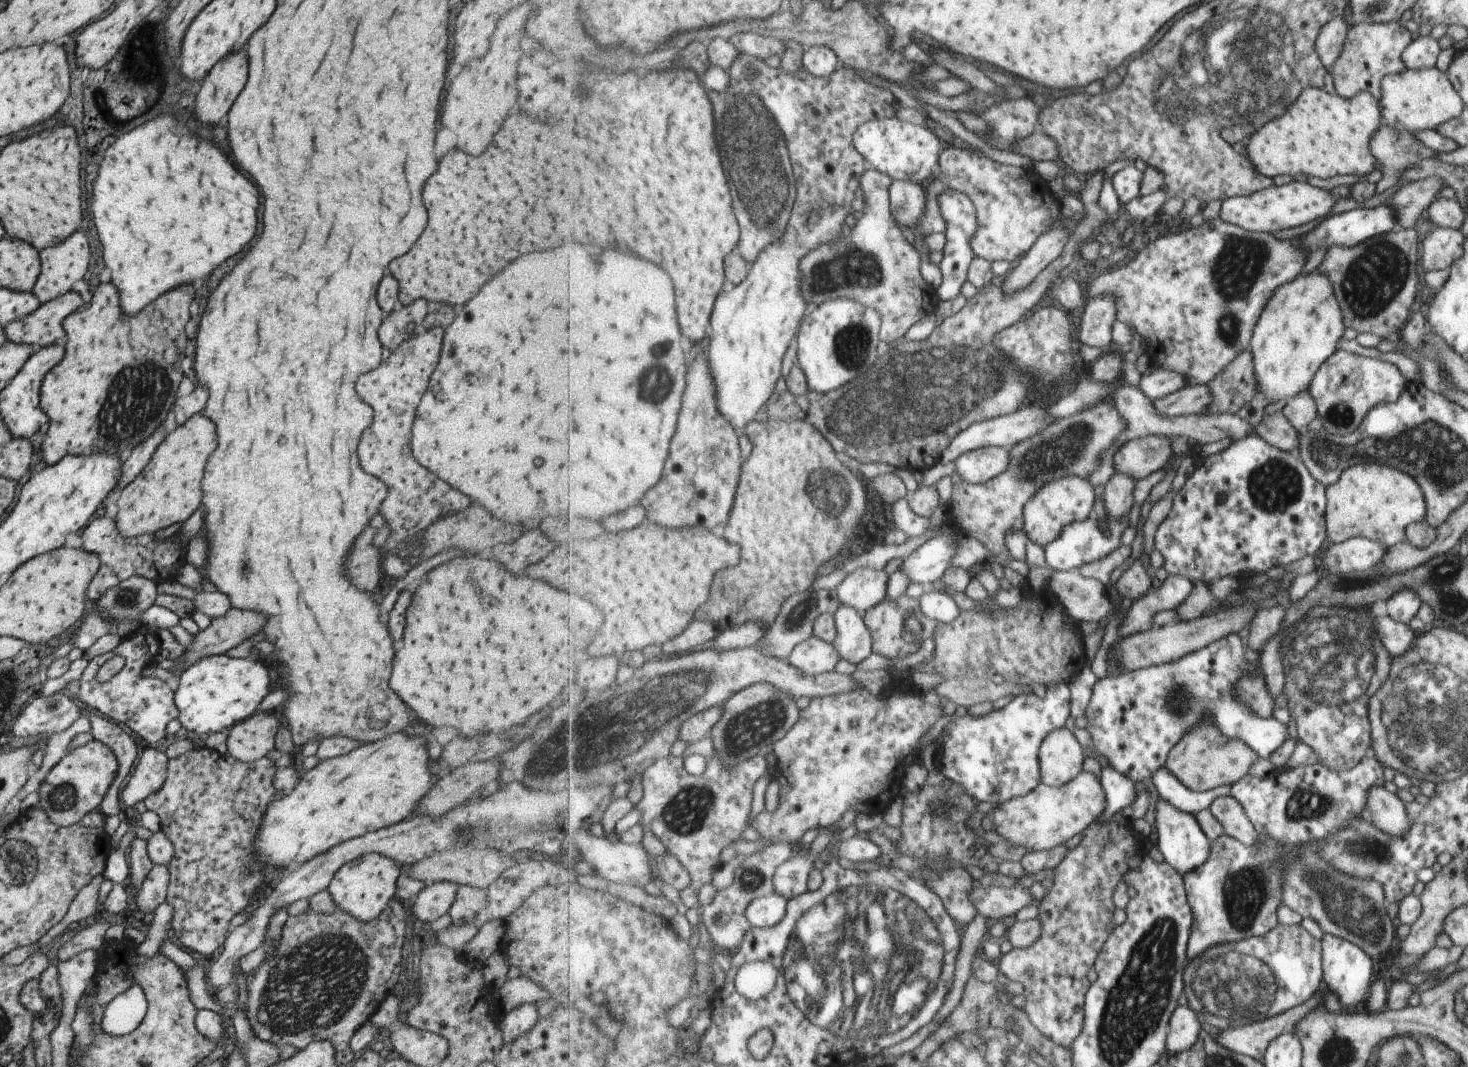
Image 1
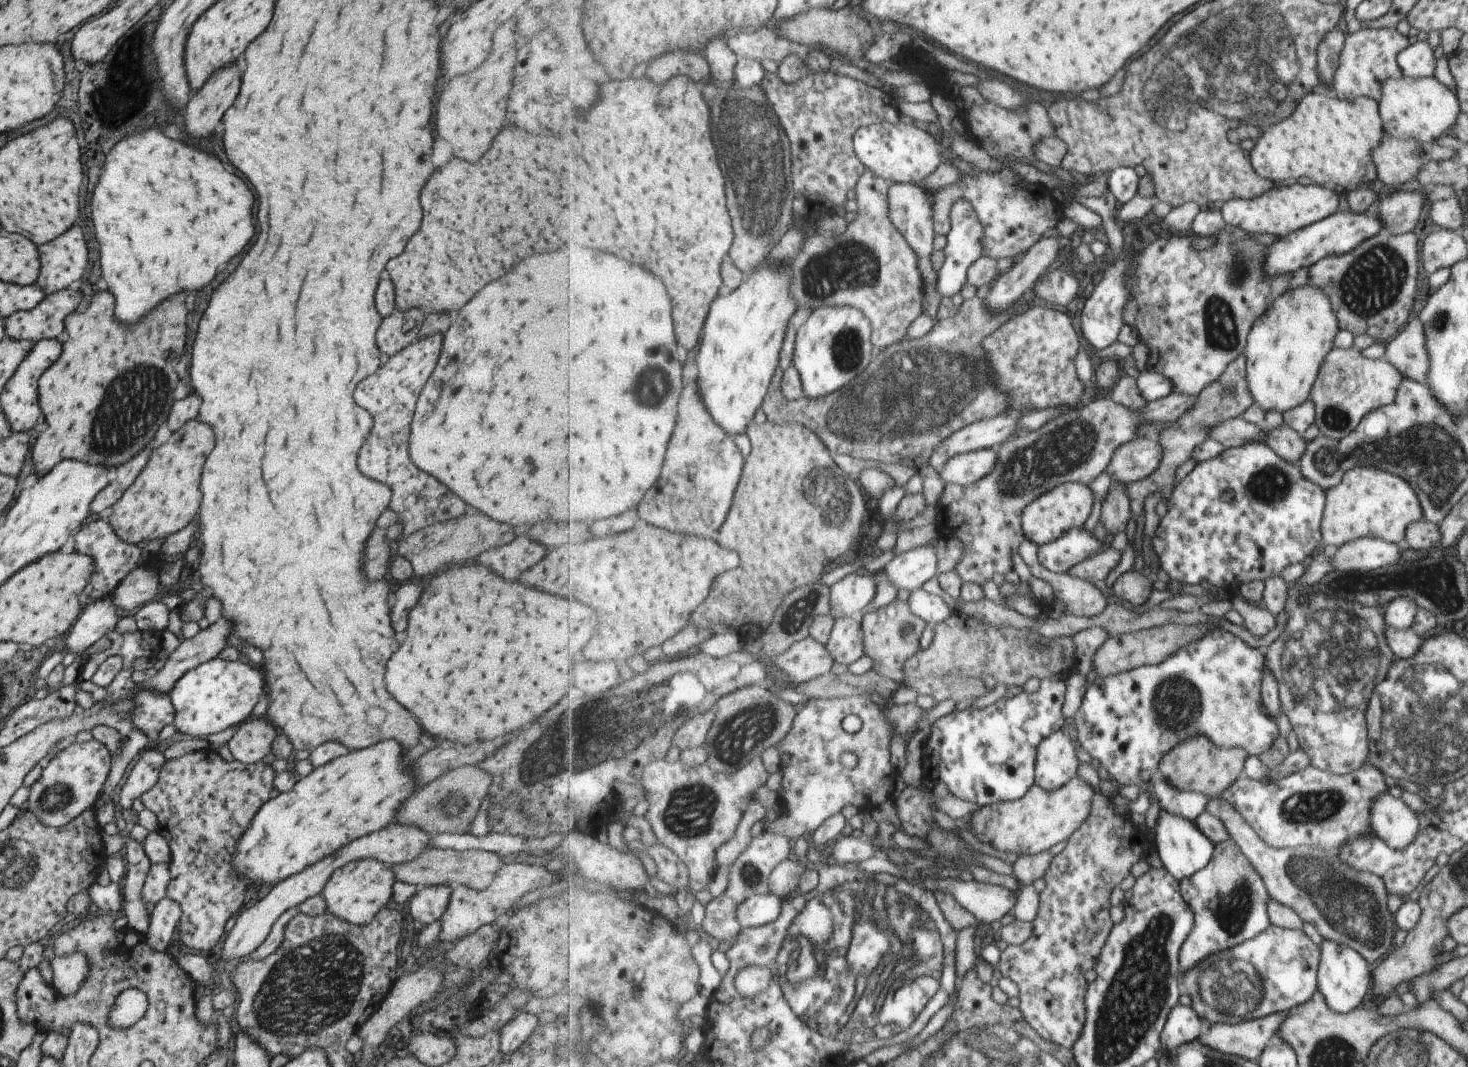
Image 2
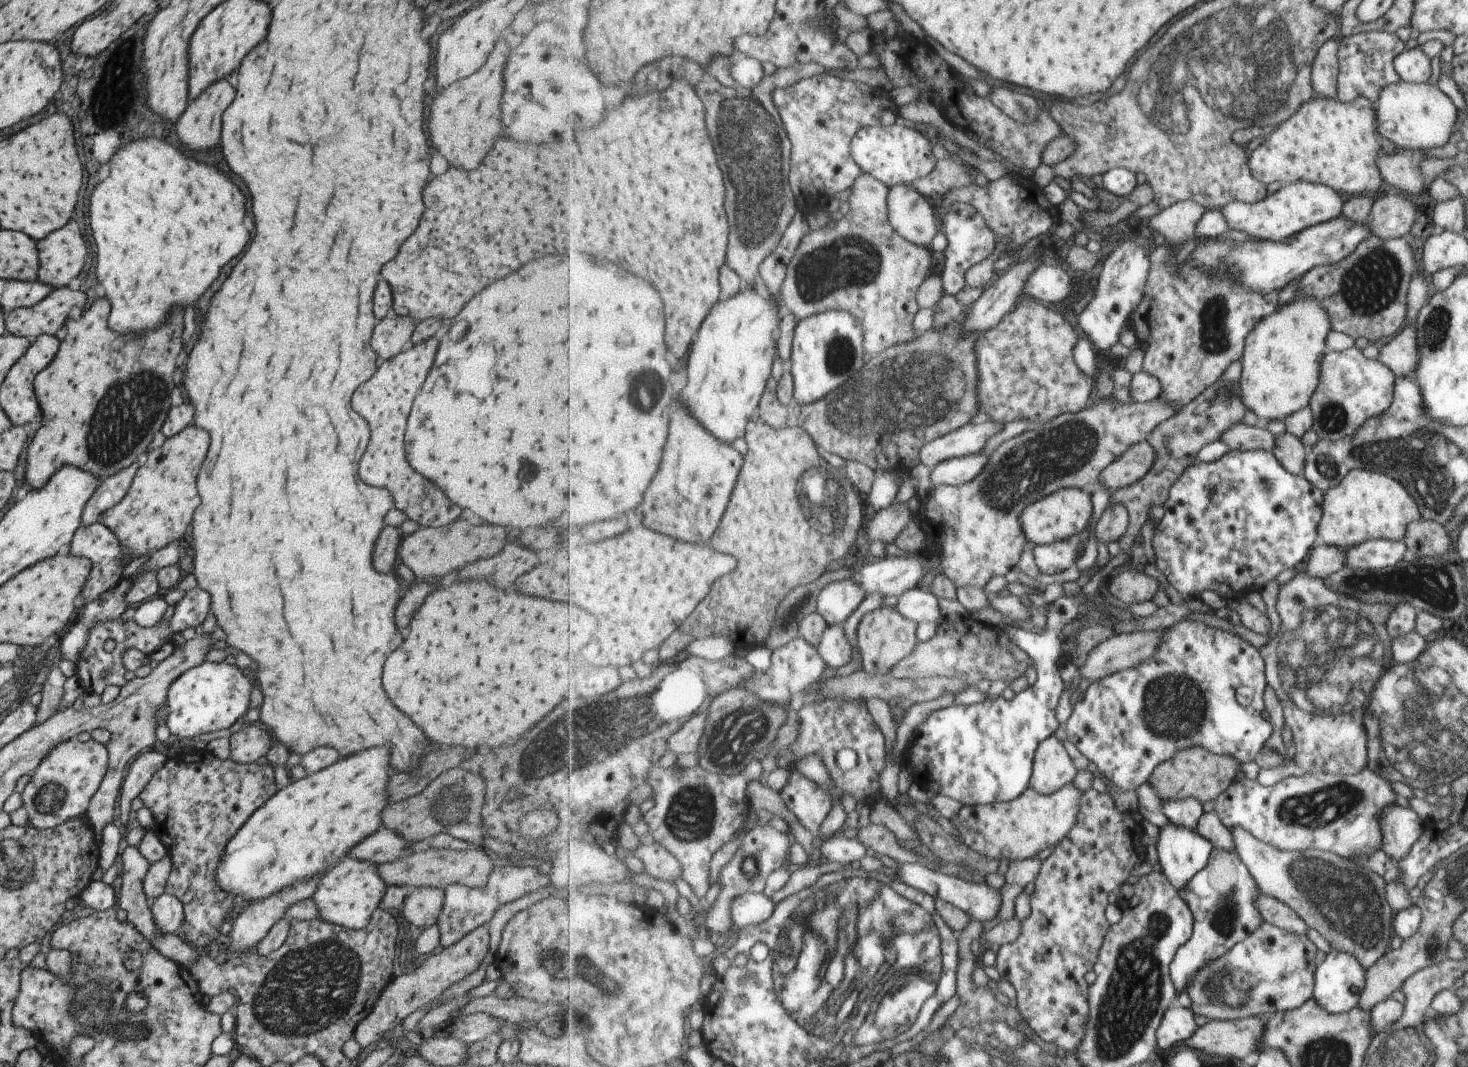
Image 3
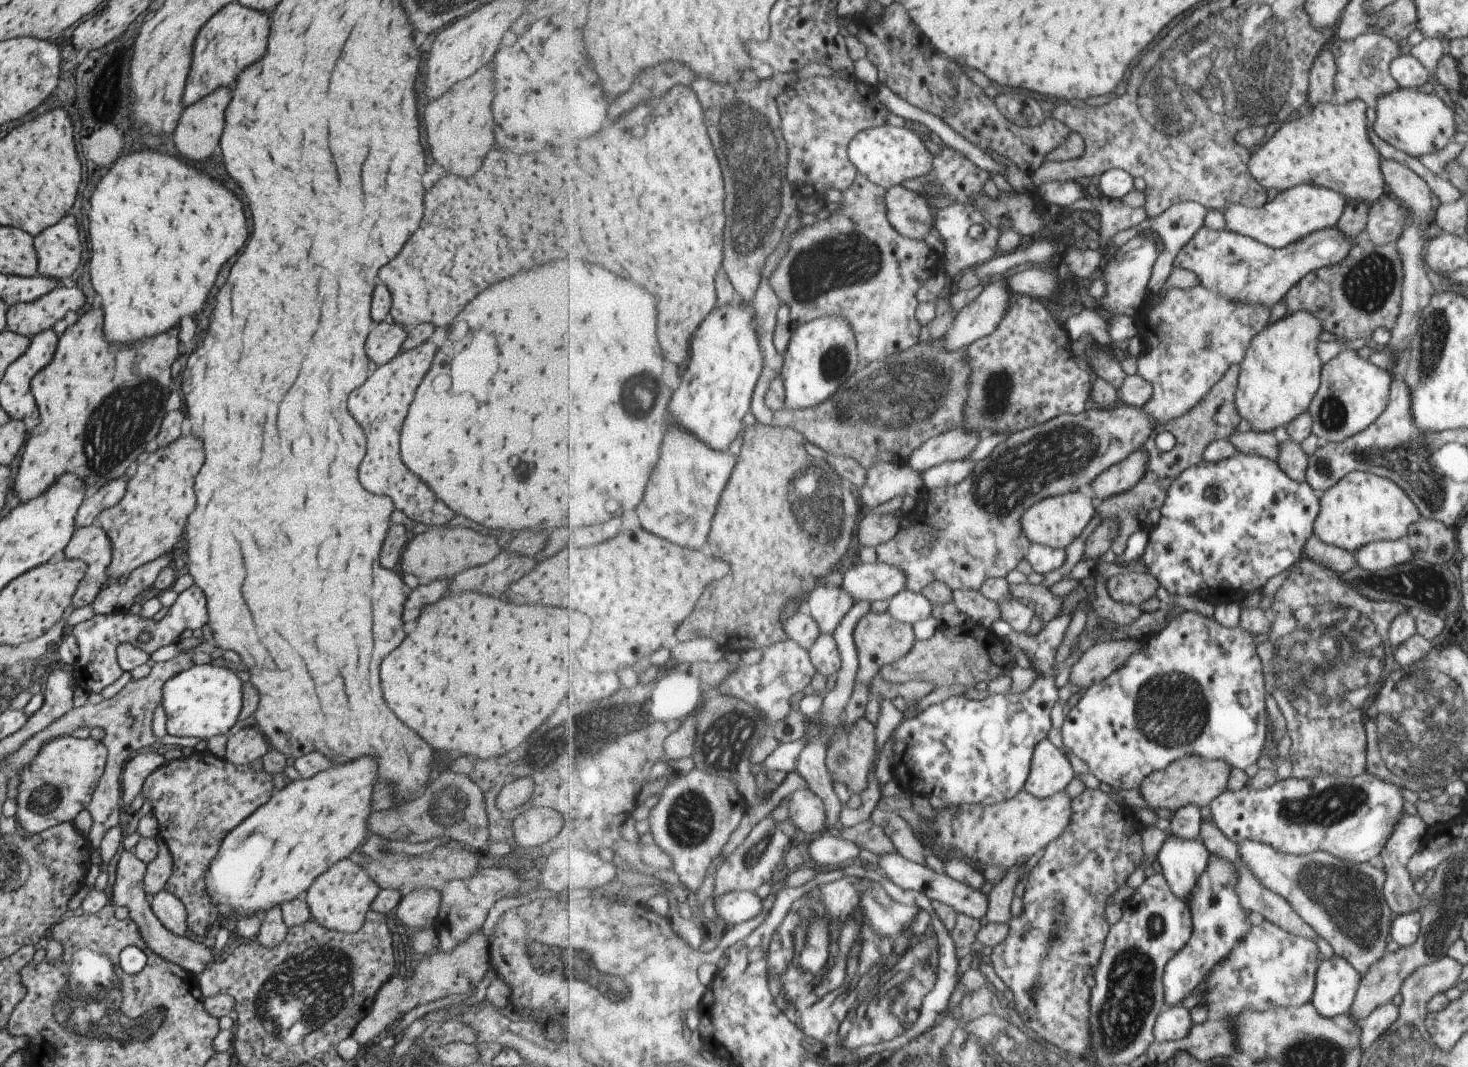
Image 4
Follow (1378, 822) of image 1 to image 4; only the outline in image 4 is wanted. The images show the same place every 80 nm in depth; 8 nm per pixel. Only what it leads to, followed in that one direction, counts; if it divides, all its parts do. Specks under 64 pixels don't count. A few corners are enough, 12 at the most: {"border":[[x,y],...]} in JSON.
{"border":[[1405,813],[1380,852],[1395,916],[1418,910],[1407,864],[1428,826]]}

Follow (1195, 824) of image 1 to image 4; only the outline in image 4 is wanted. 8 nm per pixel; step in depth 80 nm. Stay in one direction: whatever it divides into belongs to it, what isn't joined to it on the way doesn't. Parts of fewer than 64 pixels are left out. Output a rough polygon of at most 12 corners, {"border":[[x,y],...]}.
{"border":[[1170,831],[1158,854],[1169,886],[1192,899],[1212,853]]}

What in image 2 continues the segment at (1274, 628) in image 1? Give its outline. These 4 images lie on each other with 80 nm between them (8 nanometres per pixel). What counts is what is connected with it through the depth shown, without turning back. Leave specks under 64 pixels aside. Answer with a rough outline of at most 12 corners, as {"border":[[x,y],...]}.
{"border":[[1240,596],[1230,598],[1245,629],[1263,636],[1276,625],[1273,614]]}

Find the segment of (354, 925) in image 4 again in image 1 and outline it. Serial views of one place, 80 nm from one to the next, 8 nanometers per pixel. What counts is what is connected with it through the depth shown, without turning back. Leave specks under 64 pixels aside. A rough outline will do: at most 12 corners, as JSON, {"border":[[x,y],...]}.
{"border":[[376,852],[337,869],[327,886],[359,922],[394,897],[400,866]]}

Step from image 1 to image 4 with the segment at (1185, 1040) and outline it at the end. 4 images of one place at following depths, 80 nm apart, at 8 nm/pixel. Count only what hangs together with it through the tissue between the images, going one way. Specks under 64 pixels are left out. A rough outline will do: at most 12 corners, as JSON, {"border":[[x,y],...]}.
{"border":[[1181,1004],[1158,1016],[1154,1035],[1160,1043],[1184,1039],[1195,1025]]}

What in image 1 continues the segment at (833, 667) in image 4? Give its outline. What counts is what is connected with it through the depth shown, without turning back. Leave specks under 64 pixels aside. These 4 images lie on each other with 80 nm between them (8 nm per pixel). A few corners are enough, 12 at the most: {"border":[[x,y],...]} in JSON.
{"border":[[841,604],[834,644],[853,664],[874,652],[863,614]]}

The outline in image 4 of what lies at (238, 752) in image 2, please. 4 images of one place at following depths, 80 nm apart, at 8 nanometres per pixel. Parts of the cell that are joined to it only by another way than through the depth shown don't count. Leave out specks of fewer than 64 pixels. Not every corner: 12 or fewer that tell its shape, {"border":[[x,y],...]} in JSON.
{"border":[[255,728],[226,738],[223,758],[249,765],[268,750]]}

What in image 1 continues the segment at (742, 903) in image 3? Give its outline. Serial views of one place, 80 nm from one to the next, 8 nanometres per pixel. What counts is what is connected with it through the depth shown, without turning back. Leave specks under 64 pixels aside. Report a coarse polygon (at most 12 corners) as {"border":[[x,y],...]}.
{"border":[[774,893],[753,900],[747,920],[753,927],[779,924],[789,900]]}

